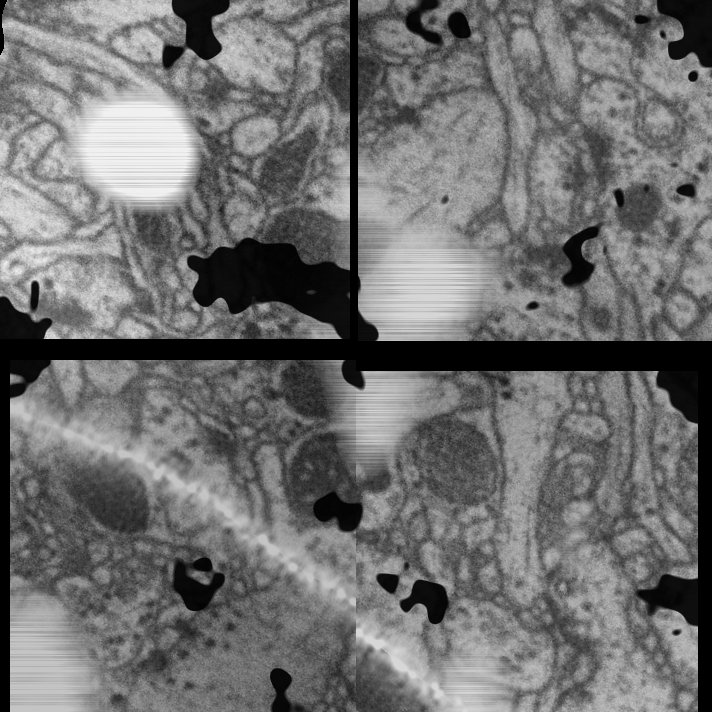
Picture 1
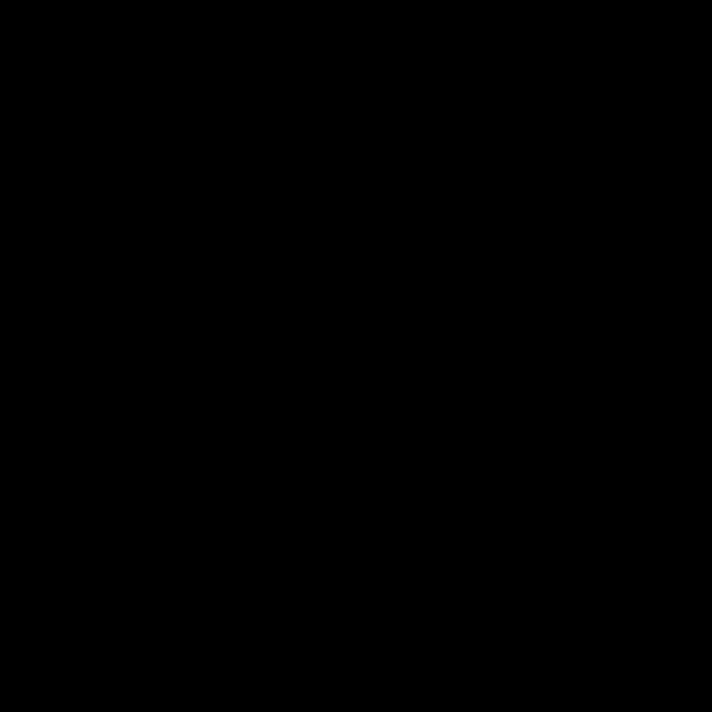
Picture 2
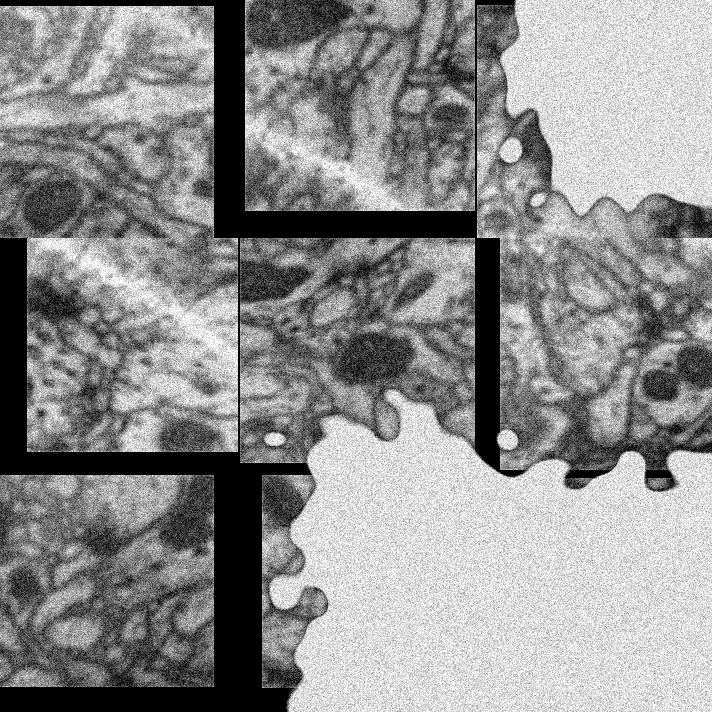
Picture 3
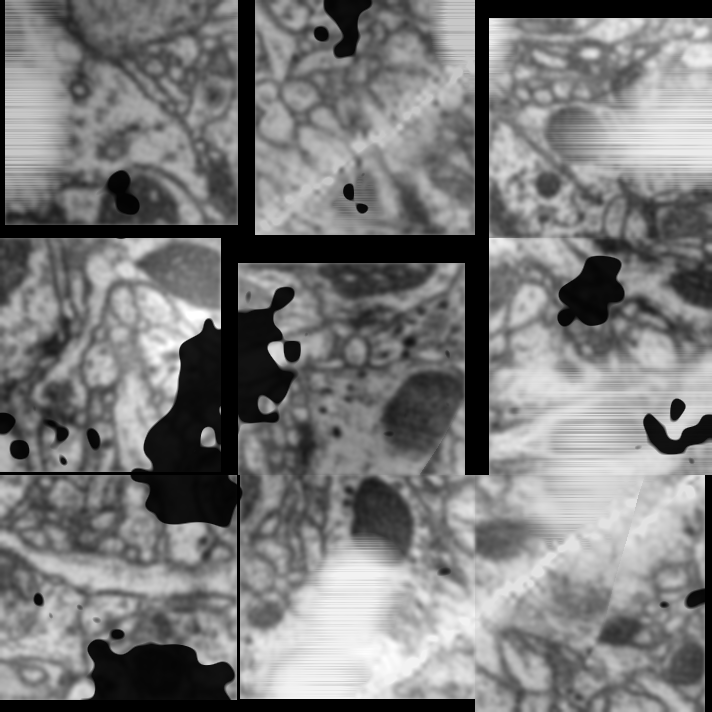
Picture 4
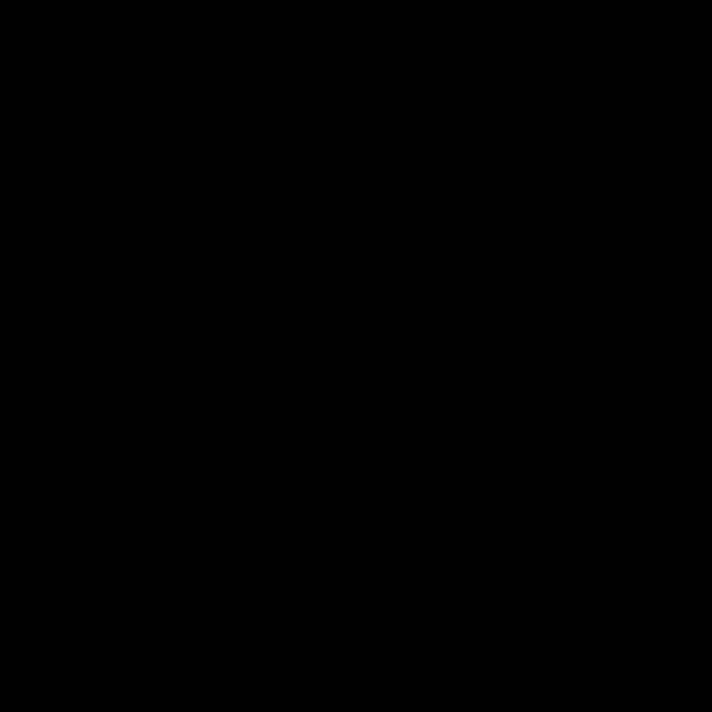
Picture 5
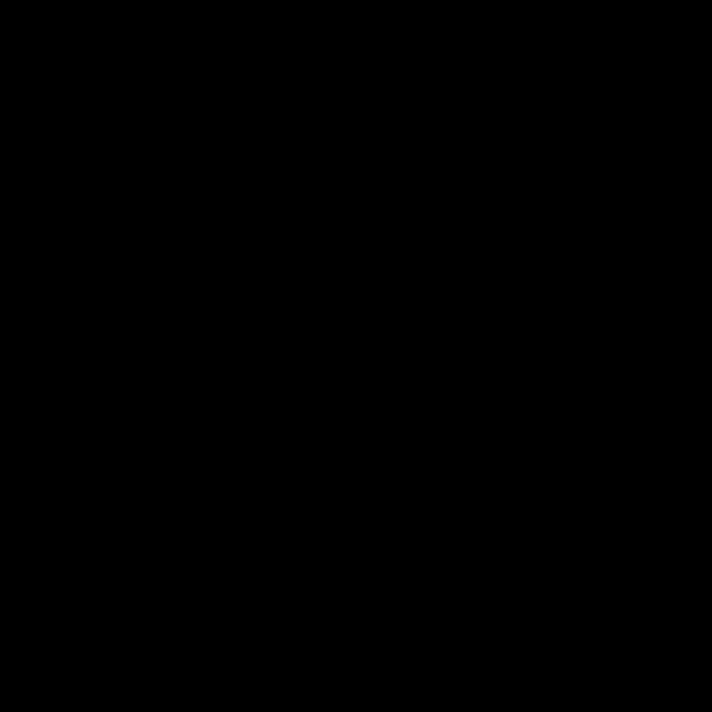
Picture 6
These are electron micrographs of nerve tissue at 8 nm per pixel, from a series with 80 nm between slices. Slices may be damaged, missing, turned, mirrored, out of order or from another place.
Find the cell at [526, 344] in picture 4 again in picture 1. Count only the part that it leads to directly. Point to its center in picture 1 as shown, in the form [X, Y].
[255, 55]

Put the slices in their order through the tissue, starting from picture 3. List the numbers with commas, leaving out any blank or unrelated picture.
3, 4, 1

